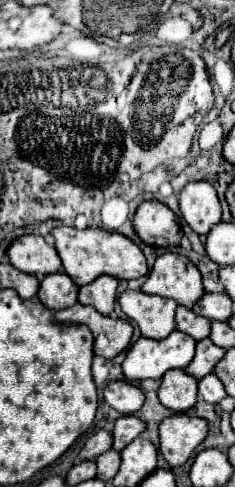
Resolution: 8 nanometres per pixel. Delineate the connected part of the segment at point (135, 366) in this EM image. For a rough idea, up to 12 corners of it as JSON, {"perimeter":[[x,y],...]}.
{"perimeter":[[173,331],[139,337],[127,351],[129,381],[185,369],[195,339]]}

